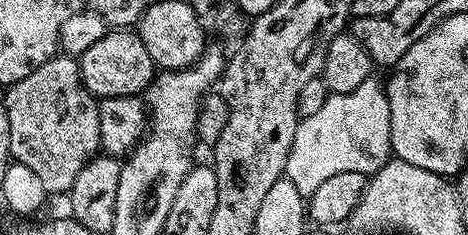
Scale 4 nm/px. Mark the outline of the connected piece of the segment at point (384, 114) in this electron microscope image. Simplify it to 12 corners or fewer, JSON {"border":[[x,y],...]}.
{"border":[[385,85],[298,120],[285,176],[308,195],[392,157]]}

